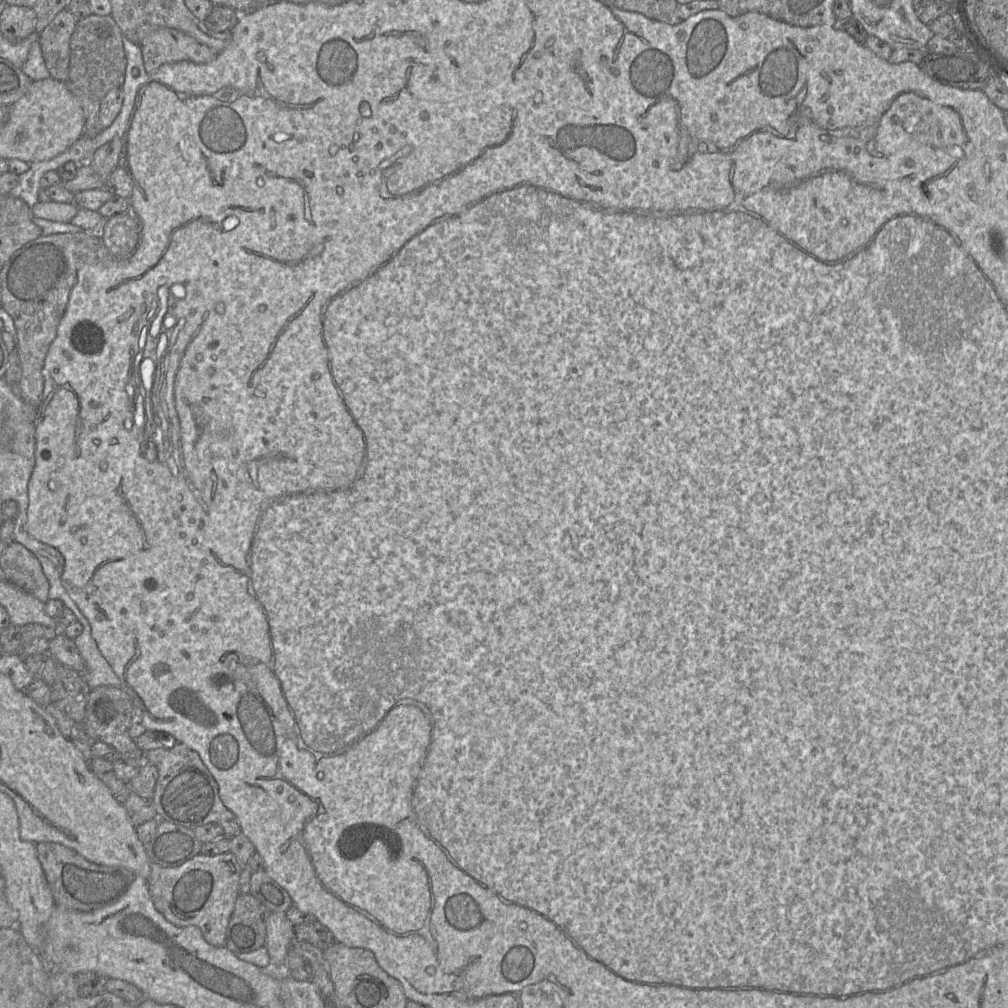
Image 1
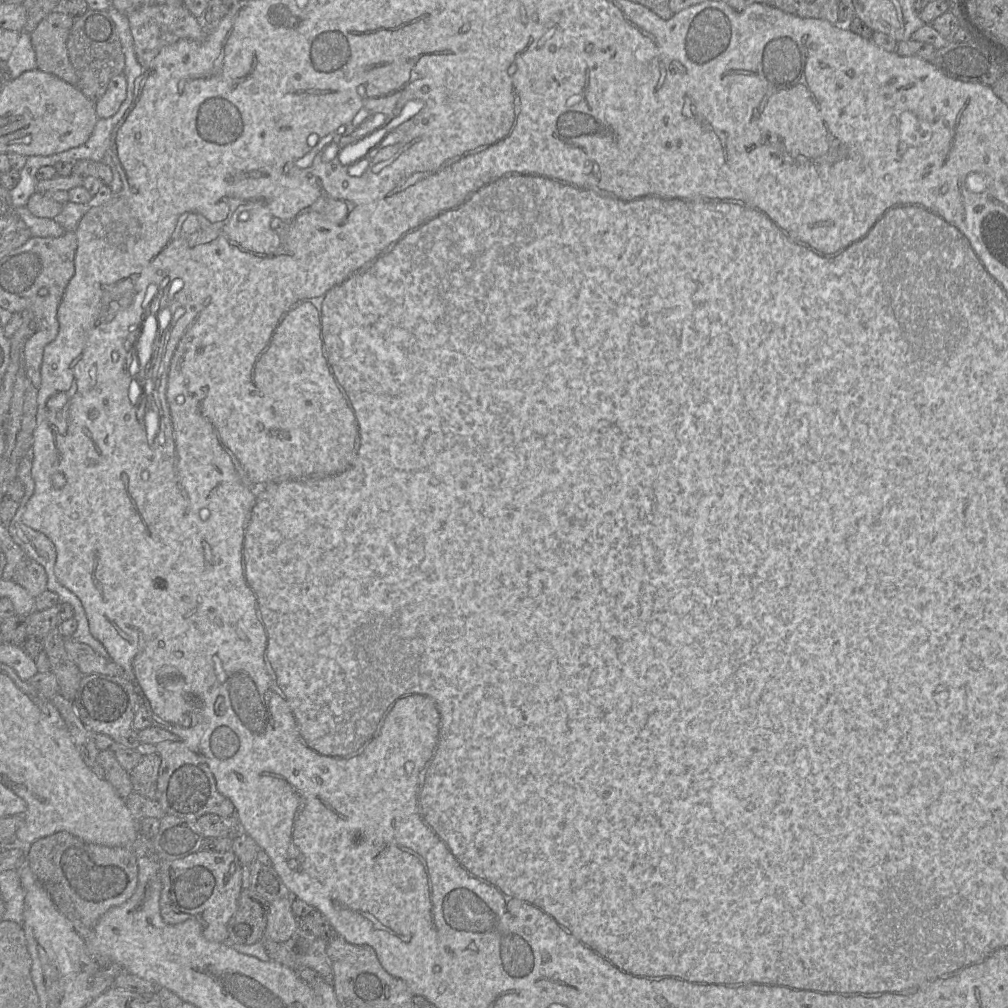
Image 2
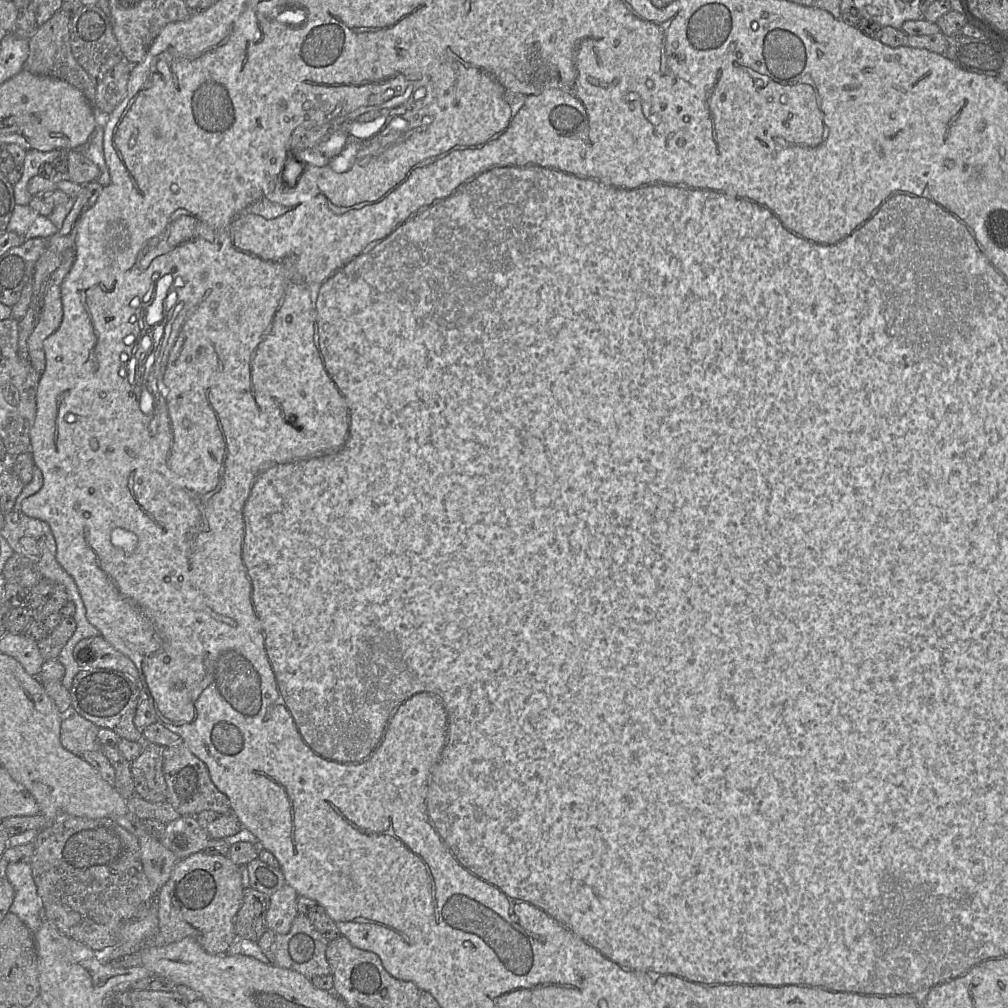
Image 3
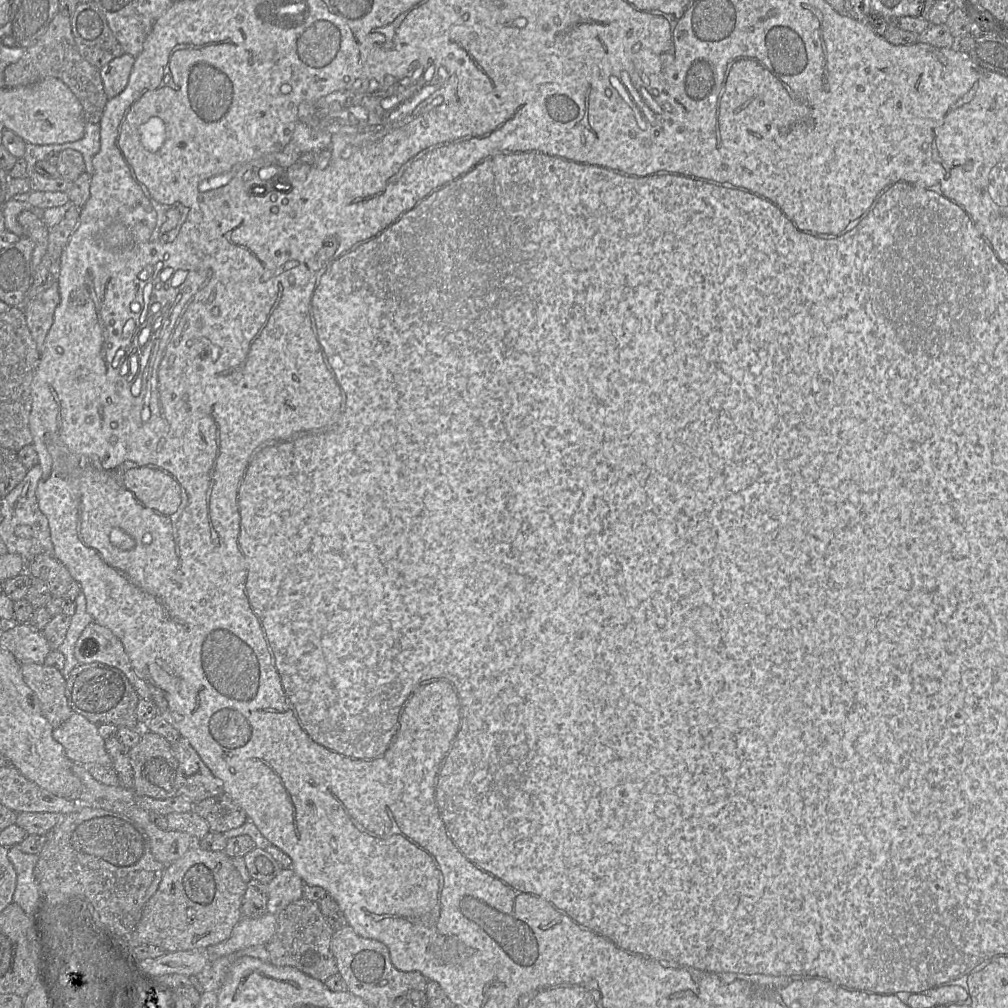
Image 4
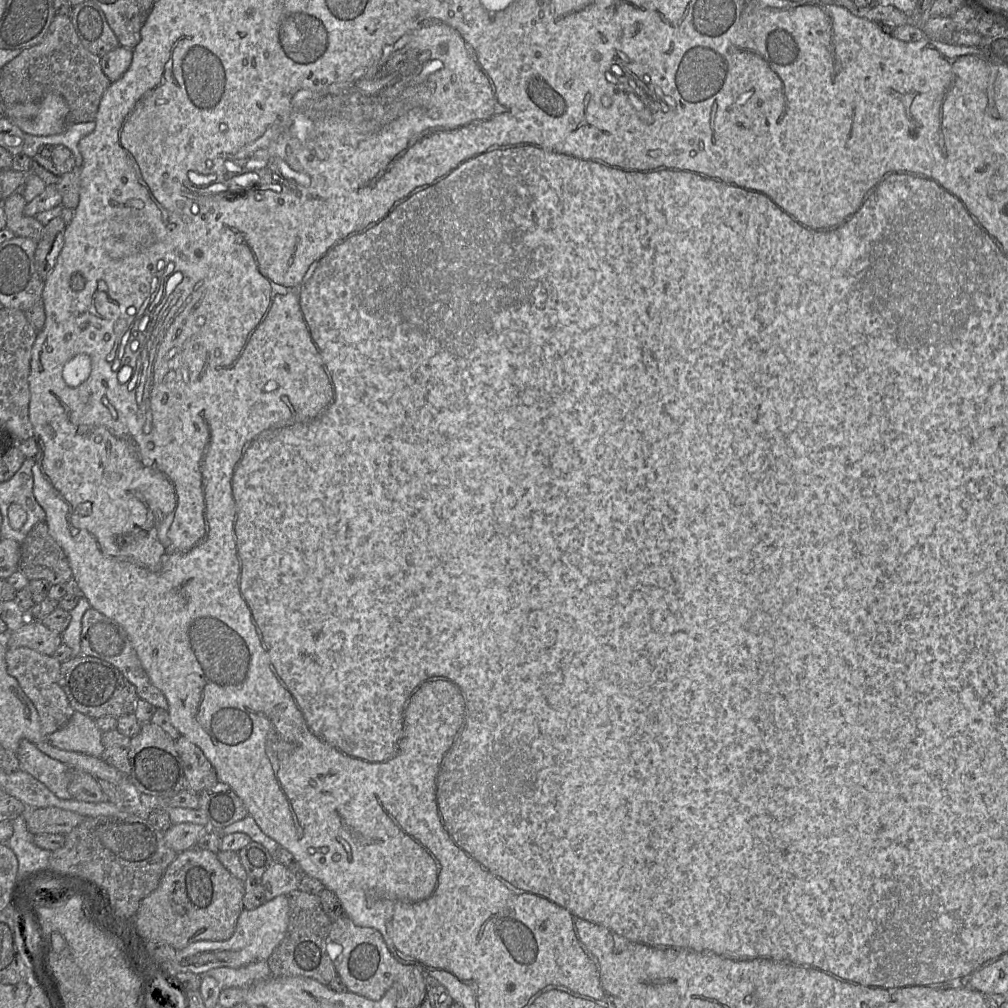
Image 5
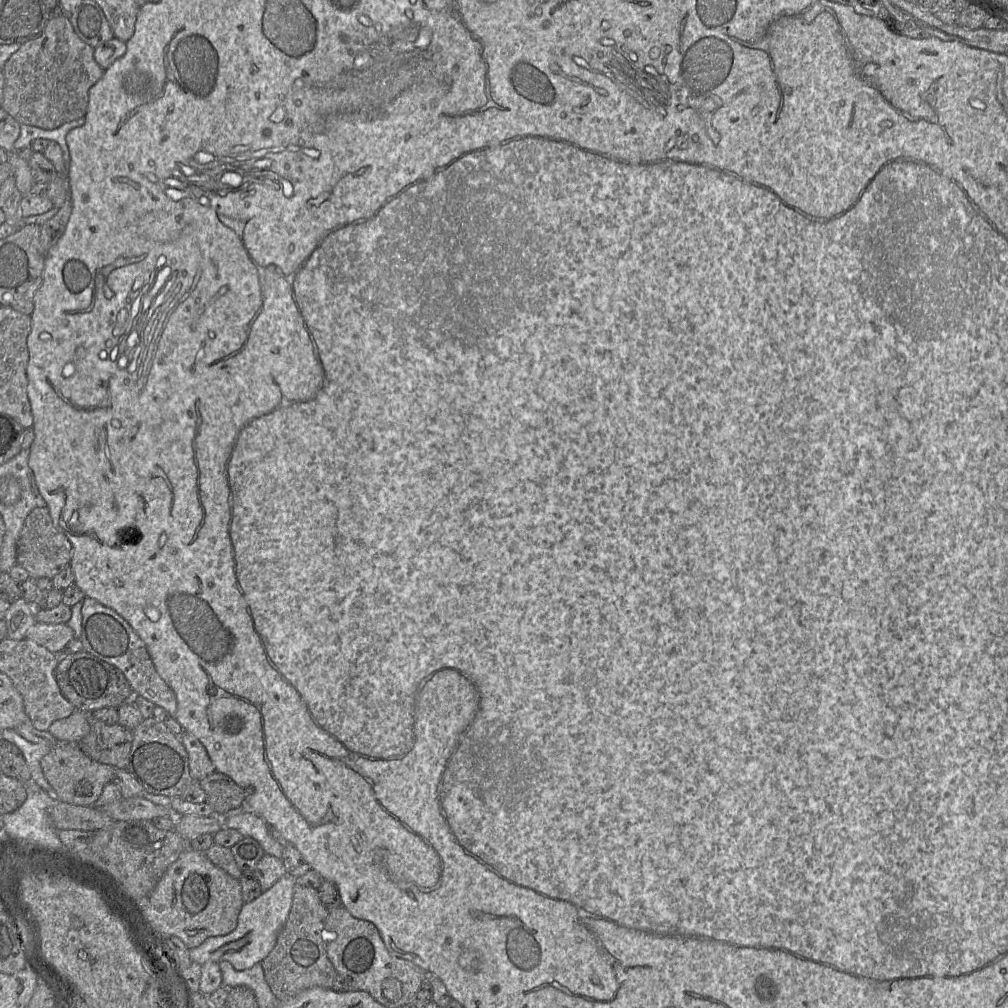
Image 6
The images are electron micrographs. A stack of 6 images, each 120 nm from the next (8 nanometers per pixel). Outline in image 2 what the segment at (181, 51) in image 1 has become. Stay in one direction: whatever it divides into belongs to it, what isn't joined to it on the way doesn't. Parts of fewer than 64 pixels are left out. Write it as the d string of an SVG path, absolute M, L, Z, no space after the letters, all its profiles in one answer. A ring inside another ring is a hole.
M148 5L142 6L127 15L130 31L134 41L137 61L144 68L148 68L162 48L176 43L181 39L202 42L206 31L201 20L197 19L183 5Z

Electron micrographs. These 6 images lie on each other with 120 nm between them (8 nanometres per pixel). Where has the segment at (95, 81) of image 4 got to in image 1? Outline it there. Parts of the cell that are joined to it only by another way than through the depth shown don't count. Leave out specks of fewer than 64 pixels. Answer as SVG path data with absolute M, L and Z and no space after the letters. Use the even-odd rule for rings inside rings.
M67 10L60 11L39 34L46 67L52 78L65 83L69 75L69 42L77 19Z

